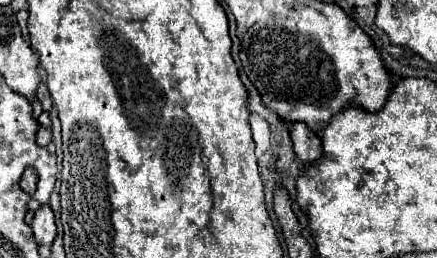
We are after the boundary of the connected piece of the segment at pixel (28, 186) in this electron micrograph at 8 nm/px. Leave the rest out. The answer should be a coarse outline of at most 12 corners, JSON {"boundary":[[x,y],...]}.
{"boundary":[[27,168],[20,186],[28,194],[36,190],[37,173]]}

